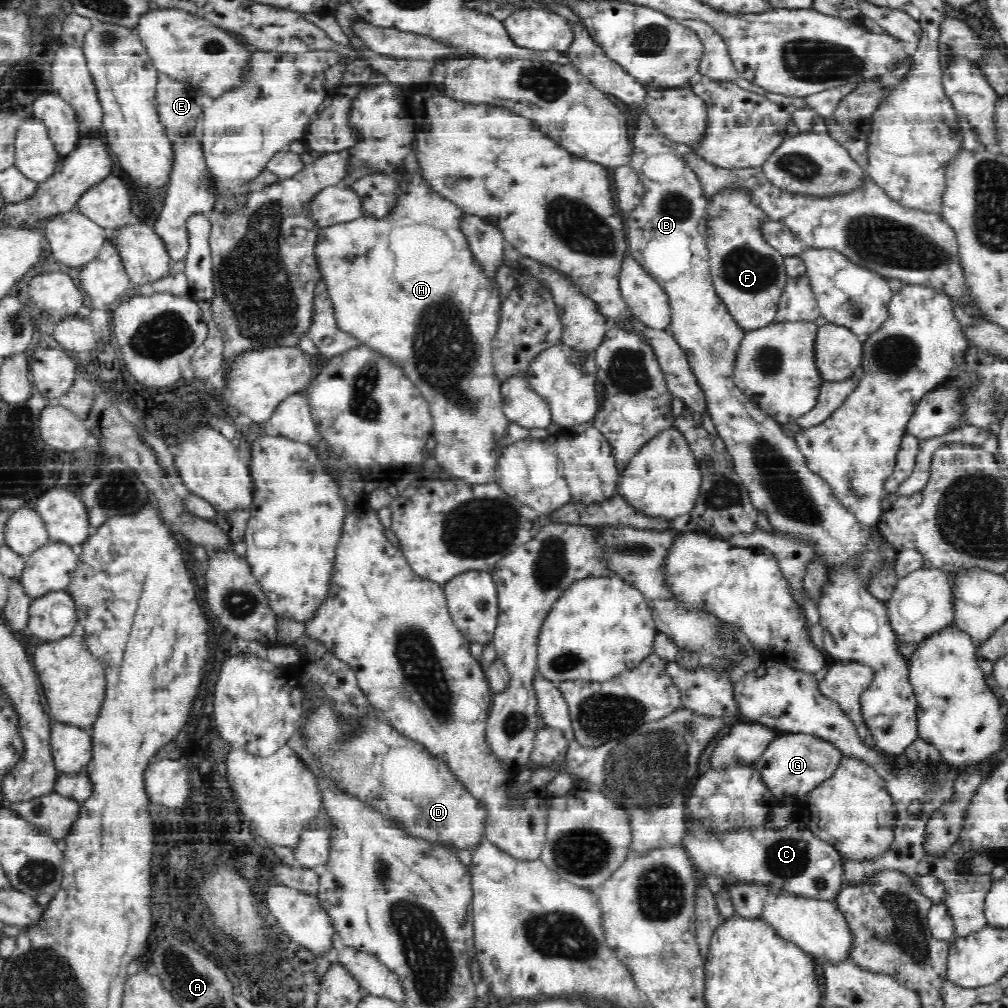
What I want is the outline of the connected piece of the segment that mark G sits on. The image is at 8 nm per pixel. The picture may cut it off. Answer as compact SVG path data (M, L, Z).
M780 733L773 740L762 757L757 758L757 766L763 774L765 783L779 798L787 796L802 796L824 782L838 768L842 758L833 744L823 741L814 735Z

